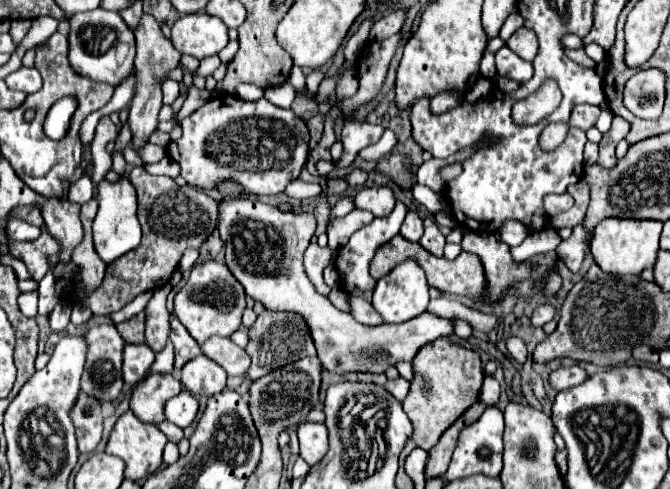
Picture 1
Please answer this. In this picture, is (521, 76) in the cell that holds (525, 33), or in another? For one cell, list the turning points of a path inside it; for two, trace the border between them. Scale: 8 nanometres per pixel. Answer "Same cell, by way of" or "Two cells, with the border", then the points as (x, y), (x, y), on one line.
Two cells, with the border (506, 45), (513, 52), (515, 52), (515, 54), (521, 56), (521, 58), (524, 58), (528, 61), (532, 61)

